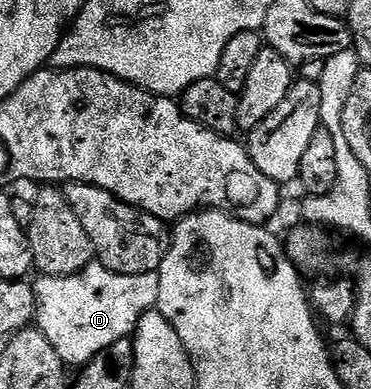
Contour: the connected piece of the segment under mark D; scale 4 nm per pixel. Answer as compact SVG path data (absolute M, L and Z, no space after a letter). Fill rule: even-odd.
M92 261L85 266L80 273L73 276L45 276L41 275L37 277L37 281L32 282L32 289L34 291L35 304L36 304L36 326L40 331L49 339L49 343L53 344L53 349L57 353L58 357L62 359L64 366L81 367L89 359L93 359L94 355L100 354L101 351L109 348L115 342L126 340L135 330L139 324L140 319L151 310L154 310L160 299L160 275L158 272L146 272L144 275L121 275L119 272L111 272L108 268L104 267L98 261Z

